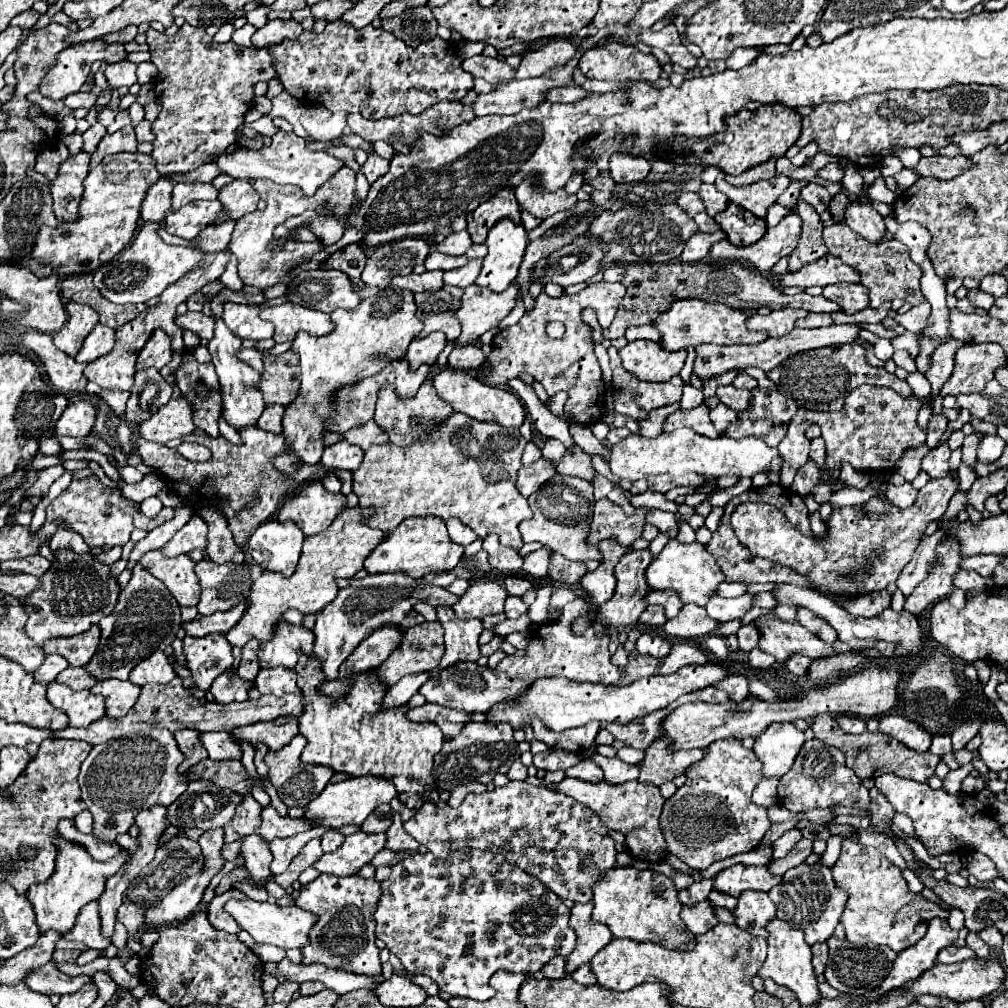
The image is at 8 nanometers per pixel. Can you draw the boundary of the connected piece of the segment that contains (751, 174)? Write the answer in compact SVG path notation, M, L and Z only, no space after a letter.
M767 160L761 166L755 166L751 170L745 170L739 176L725 174L725 180L729 184L733 184L733 186L745 186L745 184L753 184L753 182L759 182L759 180L771 180L775 176L775 162L777 160Z

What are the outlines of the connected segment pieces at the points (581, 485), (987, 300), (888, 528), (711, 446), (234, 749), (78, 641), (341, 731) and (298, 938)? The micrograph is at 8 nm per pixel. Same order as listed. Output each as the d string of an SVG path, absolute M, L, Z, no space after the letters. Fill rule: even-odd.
M555 474L547 484L543 484L535 494L529 496L529 506L533 510L533 518L519 524L523 534L523 542L541 542L549 550L565 556L567 560L597 560L603 556L599 548L587 542L589 524L591 524L591 506L593 500L593 484L581 478L569 478Z
M979 288L969 290L967 296L971 298L971 304L973 304L973 306L983 308L983 310L989 310L989 308L993 306L993 302L995 302L995 298L993 298L989 292L983 292L983 290L979 290Z
M955 476L929 480L917 496L917 502L901 510L887 500L885 496L877 496L867 506L881 514L887 510L887 518L859 518L859 510L855 508L839 508L833 510L831 520L827 522L825 538L807 538L795 526L789 524L783 512L779 512L771 504L749 502L737 506L731 516L731 526L735 536L743 546L749 548L753 556L783 564L793 568L795 572L811 578L813 586L823 594L865 594L873 590L883 590L887 584L895 582L911 560L921 534L925 532L931 520L941 520L945 514L951 496L959 490L959 480Z
M679 428L669 434L659 434L657 438L643 438L639 434L631 434L625 440L611 446L611 458L609 458L611 474L625 480L639 480L649 478L657 474L669 474L669 476L683 476L683 474L701 474L707 478L721 478L721 476L755 476L757 472L777 472L783 470L783 460L779 456L777 448L767 446L761 438L703 438L701 434L695 434L693 430Z
M203 732L201 738L211 760L241 760L241 748L231 732Z
M91 626L91 630L69 636L69 638L51 638L43 644L47 654L61 654L71 666L83 666L91 660L99 644L99 626Z
M299 652L297 662L297 686L303 692L303 714L299 716L299 732L307 738L307 746L301 754L305 764L323 764L335 772L347 772L351 776L393 776L399 800L407 808L419 808L423 802L439 800L435 780L431 776L433 756L443 746L443 732L433 722L411 722L407 718L409 706L383 708L387 684L379 682L373 670L347 676L351 688L345 698L329 698L319 694L319 688L327 682L321 660L311 654Z
M229 900L225 904L225 910L239 922L243 930L247 930L257 942L261 944L273 944L279 948L303 948L309 944L309 930L315 926L317 916L311 912L305 912L297 906L281 908L277 904L259 904L255 900Z

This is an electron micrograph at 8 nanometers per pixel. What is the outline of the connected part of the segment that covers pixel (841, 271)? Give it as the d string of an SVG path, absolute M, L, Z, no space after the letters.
M829 254L827 258L821 258L819 262L813 262L811 266L803 266L803 270L795 274L787 272L781 276L781 286L799 286L799 288L831 286L831 284L841 284L841 282L857 284L859 272Z

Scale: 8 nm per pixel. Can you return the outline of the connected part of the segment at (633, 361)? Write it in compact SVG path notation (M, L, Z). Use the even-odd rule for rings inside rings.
M635 340L619 350L623 366L645 382L667 382L677 376L687 358L687 350L669 352L651 340Z

